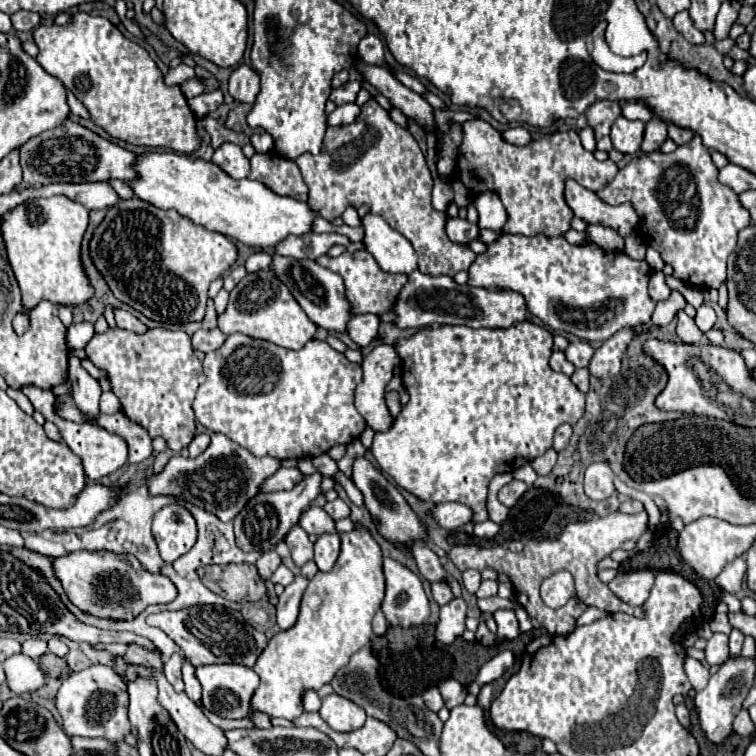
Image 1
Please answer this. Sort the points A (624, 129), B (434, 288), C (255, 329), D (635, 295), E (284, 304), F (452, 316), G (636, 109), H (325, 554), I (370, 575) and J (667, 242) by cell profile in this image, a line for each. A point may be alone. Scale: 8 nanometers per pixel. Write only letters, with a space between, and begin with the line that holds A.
A
B F
C E
D
G
H
I
J

